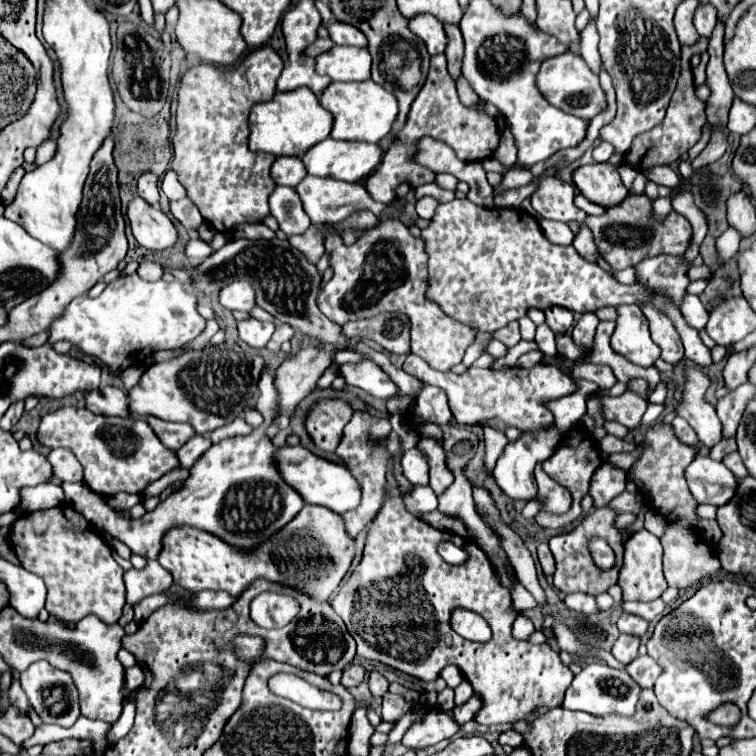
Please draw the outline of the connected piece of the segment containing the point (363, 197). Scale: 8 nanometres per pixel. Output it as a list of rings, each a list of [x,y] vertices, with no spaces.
[[[307,175],[297,185],[297,193],[301,195],[305,213],[311,217],[311,223],[341,223],[349,215],[353,215],[357,211],[363,211],[363,209],[373,211],[377,217],[381,217],[383,211],[385,211],[385,205],[373,201],[369,191],[365,189],[365,185],[359,185],[359,183],[341,183],[337,179],[325,179],[325,177]]]

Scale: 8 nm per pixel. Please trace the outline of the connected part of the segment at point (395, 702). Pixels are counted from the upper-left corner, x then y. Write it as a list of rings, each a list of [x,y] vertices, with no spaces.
[[[385,693],[382,697],[381,717],[383,721],[397,721],[411,709],[411,705],[401,695]]]

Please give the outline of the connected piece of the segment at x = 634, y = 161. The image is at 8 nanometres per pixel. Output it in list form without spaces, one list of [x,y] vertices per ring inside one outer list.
[[[701,37],[701,41],[693,47],[683,47],[681,51],[681,77],[677,83],[677,89],[673,93],[671,105],[667,107],[667,115],[663,123],[653,127],[653,131],[647,131],[645,135],[639,135],[633,145],[623,156],[623,163],[637,167],[637,169],[647,169],[651,165],[671,165],[679,161],[683,153],[687,153],[701,137],[701,127],[705,123],[705,103],[697,99],[695,95],[695,85],[693,85],[693,73],[691,73],[691,57],[695,53],[707,51],[709,39]]]

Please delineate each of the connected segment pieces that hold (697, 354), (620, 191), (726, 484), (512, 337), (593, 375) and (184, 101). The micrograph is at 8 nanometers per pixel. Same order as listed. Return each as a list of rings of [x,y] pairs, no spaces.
[[[657,297],[657,299],[653,299],[653,301],[657,303],[657,307],[661,307],[661,309],[673,319],[673,323],[675,323],[679,335],[681,335],[683,347],[685,347],[685,357],[691,359],[693,363],[701,365],[701,367],[709,367],[709,365],[713,363],[713,361],[711,361],[711,353],[709,353],[709,349],[701,343],[697,329],[689,327],[689,325],[685,323],[681,311],[679,311],[677,307],[673,307],[665,297]]]
[[[611,163],[585,165],[573,173],[577,189],[591,201],[605,209],[617,207],[629,195],[617,169]]]
[[[697,455],[687,465],[685,479],[697,503],[711,503],[717,507],[721,503],[727,503],[737,489],[735,475],[723,463],[703,455]]]
[[[513,321],[513,323],[507,323],[505,327],[497,329],[493,333],[495,339],[499,339],[501,343],[505,343],[507,347],[515,347],[519,341],[521,341],[521,333],[519,333],[519,323]]]
[[[583,363],[583,365],[573,365],[569,371],[575,379],[587,379],[597,383],[601,389],[611,389],[615,383],[615,375],[611,367],[607,365],[593,365],[593,363]]]
[[[261,47],[249,53],[237,67],[217,67],[201,63],[191,67],[179,87],[177,133],[173,137],[173,171],[179,183],[187,189],[187,197],[197,205],[203,219],[217,231],[231,231],[241,223],[261,223],[269,215],[269,195],[277,187],[271,179],[271,165],[275,155],[257,155],[249,151],[249,111],[255,103],[273,99],[277,79],[283,71],[281,57],[271,47]]]

